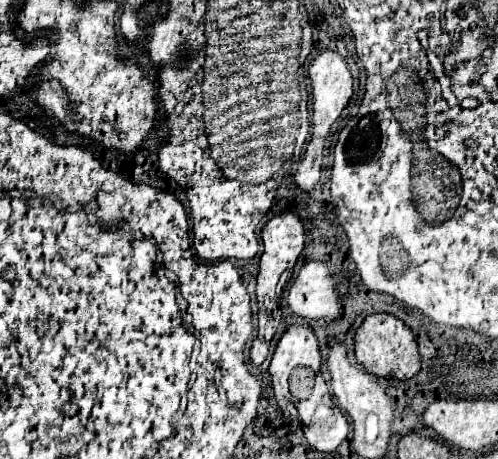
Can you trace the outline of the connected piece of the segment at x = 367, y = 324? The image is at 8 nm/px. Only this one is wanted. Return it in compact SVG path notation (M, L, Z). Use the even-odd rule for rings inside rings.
M387 312L369 314L363 320L363 324L359 326L359 330L355 334L355 358L367 372L381 376L381 378L409 380L421 368L415 336L399 318L395 318L393 314L387 314Z

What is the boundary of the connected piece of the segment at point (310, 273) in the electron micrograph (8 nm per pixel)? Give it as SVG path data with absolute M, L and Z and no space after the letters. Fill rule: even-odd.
M305 262L293 282L287 304L291 310L309 320L333 320L339 314L335 282L323 262Z

